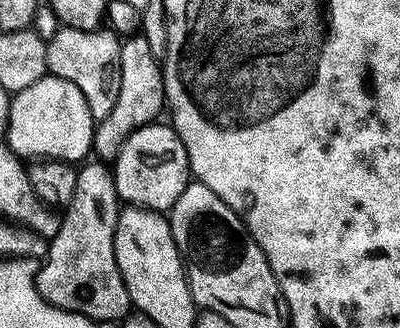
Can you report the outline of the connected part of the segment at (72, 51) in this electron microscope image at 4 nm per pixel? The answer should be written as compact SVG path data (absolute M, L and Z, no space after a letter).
M61 26L57 34L47 41L48 73L73 82L73 86L85 94L85 102L89 102L89 110L96 122L104 120L109 110L113 110L113 102L117 102L117 90L121 90L120 43L120 37L110 30L90 32L66 26Z

